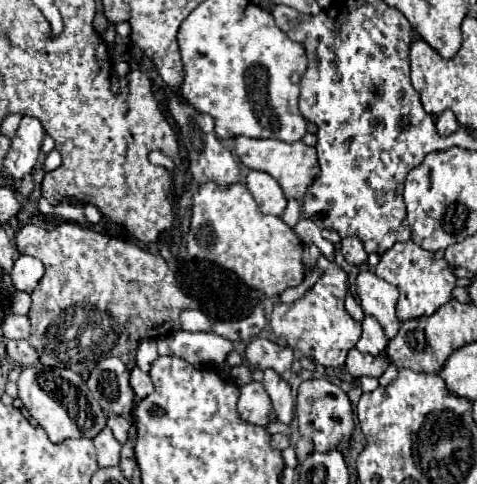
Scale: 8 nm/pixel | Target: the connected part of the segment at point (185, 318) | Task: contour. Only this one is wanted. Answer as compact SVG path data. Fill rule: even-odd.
M185 310L181 314L181 326L189 332L207 332L211 328L211 320L197 310Z

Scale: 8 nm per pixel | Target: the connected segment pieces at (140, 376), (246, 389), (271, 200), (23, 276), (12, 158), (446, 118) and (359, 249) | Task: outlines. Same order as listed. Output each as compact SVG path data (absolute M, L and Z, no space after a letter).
M133 368L131 370L131 386L133 386L135 394L137 394L137 400L143 400L145 396L149 396L155 390L149 374L141 372L139 368Z
M249 382L245 386L239 386L239 402L237 412L241 420L253 424L253 426L265 426L269 422L275 422L275 414L271 410L269 396L261 382Z
M251 170L247 174L247 188L253 194L255 202L259 204L259 210L263 214L273 214L273 216L281 216L285 206L287 206L287 198L281 190L281 186L277 184L277 180L273 176L269 176L267 172L259 172L259 170Z
M21 254L15 258L15 264L13 264L13 272L11 272L13 286L23 292L33 292L33 288L37 286L43 274L45 274L43 264L37 258Z
M23 116L15 136L11 138L11 148L1 164L1 174L13 178L17 196L29 196L33 190L31 170L38 160L44 138L45 128L39 118Z
M445 110L445 112L437 118L437 132L439 132L441 136L453 134L457 128L459 128L459 122L455 120L455 114L453 114L451 110Z
M343 238L341 252L343 252L345 260L349 264L355 264L355 266L361 266L367 260L367 252L365 252L361 240L357 240L357 238Z

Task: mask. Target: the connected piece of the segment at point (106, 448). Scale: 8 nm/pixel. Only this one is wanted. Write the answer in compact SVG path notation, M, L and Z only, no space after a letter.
M103 428L95 438L95 448L97 448L97 462L101 468L105 466L117 466L119 464L119 452L121 444L115 440L113 432L109 428Z

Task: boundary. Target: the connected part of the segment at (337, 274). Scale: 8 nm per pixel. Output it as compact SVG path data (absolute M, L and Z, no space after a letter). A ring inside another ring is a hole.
M321 256L317 260L317 268L321 272L319 280L313 288L309 288L299 300L293 304L277 304L271 312L271 328L289 348L299 354L311 358L315 364L325 368L337 368L345 362L347 352L355 346L361 336L361 324L355 322L345 310L345 298L349 292L349 276L337 266L337 262Z

